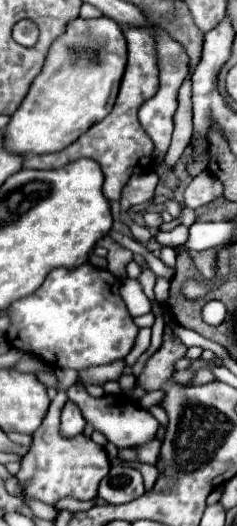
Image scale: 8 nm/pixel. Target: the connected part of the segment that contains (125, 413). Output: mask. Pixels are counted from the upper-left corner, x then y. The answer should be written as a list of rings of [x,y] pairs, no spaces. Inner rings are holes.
[[[74,384],[66,390],[68,398],[72,402],[76,402],[82,410],[82,416],[86,420],[86,424],[90,424],[94,430],[102,432],[106,436],[106,440],[110,444],[114,444],[118,450],[122,448],[136,448],[136,446],[142,446],[142,444],[148,444],[150,440],[156,438],[156,432],[160,428],[158,420],[148,412],[144,410],[138,402],[132,402],[132,398],[124,396],[124,394],[116,394],[116,396],[100,396],[100,398],[94,398],[86,392],[86,388],[82,384]]]

